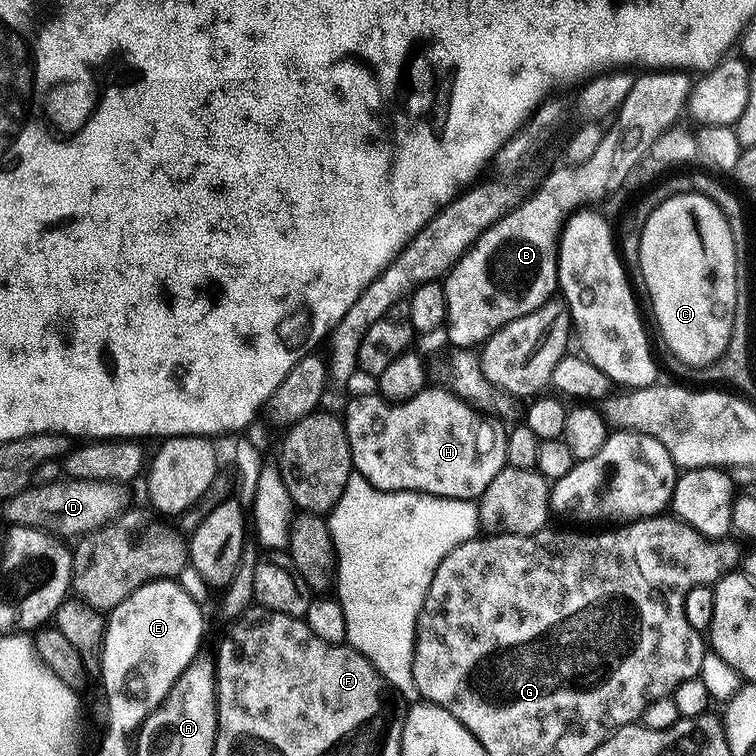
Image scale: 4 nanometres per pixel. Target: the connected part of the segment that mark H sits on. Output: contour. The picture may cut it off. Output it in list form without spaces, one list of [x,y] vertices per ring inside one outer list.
[[[425,387],[423,392],[419,392],[414,398],[392,402],[385,400],[379,394],[373,396],[360,396],[357,400],[352,400],[348,404],[348,416],[343,417],[344,429],[348,431],[348,441],[350,442],[350,454],[352,455],[353,469],[366,478],[376,488],[383,492],[424,492],[428,496],[445,496],[451,500],[475,501],[484,493],[486,486],[494,482],[494,478],[507,465],[507,440],[508,432],[496,420],[487,420],[484,416],[479,416],[477,409],[466,400],[461,400],[455,392],[444,388]]]

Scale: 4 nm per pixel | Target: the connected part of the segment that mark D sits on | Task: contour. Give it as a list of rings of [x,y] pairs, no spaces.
[[[61,478],[55,480],[53,484],[29,486],[25,492],[19,492],[13,500],[9,500],[3,505],[4,516],[9,520],[7,523],[12,526],[39,528],[45,532],[51,532],[60,538],[69,538],[68,536],[79,538],[94,531],[95,528],[102,527],[103,524],[109,524],[121,512],[125,511],[124,492],[125,489],[117,483]]]

